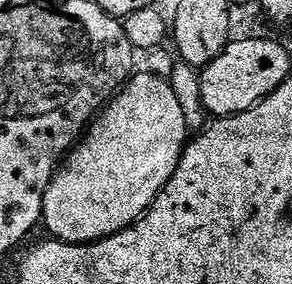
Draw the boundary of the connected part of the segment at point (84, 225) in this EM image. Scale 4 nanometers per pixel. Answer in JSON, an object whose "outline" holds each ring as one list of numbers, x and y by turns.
{"outline":[[133,73,128,81,116,91,115,98,96,115,94,121,84,131,79,142,68,151,63,162,60,163,56,175,52,178,50,188,46,188,44,197,44,216,42,219,43,229,48,229,53,239,62,242,100,242,103,238,114,236,125,230,127,226,133,226,146,211,152,207,154,200,164,191,164,185,172,179,174,172,180,163,180,157,184,154,184,148,189,141,190,131,182,114,182,107,174,96,174,91,167,77,159,78,156,74]]}

